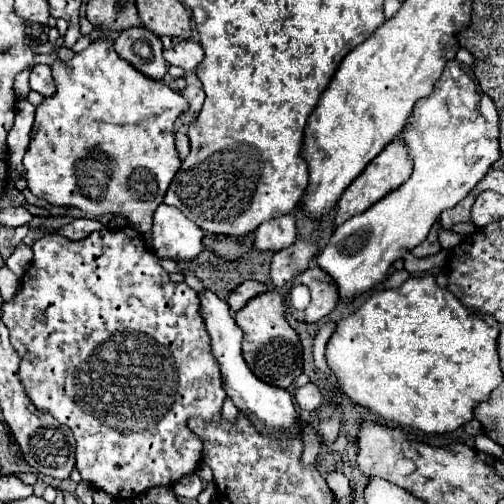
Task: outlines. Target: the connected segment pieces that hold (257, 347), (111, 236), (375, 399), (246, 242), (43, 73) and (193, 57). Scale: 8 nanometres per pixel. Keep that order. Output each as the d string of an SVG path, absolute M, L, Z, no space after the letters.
M272 288L268 292L258 294L244 308L240 308L234 318L238 320L238 326L244 330L242 352L250 370L268 384L290 388L294 378L302 374L302 344L298 334L284 316L284 300L280 290Z
M104 226L102 230L92 232L82 240L70 240L62 234L48 232L44 238L34 242L32 250L34 250L32 264L22 276L22 286L16 298L12 302L4 302L2 320L10 330L10 342L14 350L20 354L18 374L30 400L38 410L52 414L58 422L72 430L76 438L76 468L80 470L82 480L92 482L96 488L108 492L118 500L128 500L140 496L144 490L150 490L154 486L172 486L182 476L192 474L202 460L202 438L186 428L186 420L198 416L206 422L218 422L222 404L226 400L226 392L222 390L220 382L220 368L210 356L210 338L204 328L204 320L198 312L200 300L196 290L192 290L186 282L178 284L172 282L168 278L168 272L158 264L158 258L152 256L152 252L146 248L142 234L132 226L124 228Z
M434 276L408 278L400 288L376 290L350 316L342 318L328 340L326 362L336 376L340 392L354 404L366 408L384 424L400 424L426 434L448 434L472 420L472 408L488 400L490 392L502 384L500 358L496 352L500 324L492 316L480 316L440 288Z
M254 232L242 236L242 238L228 238L228 236L214 236L206 234L204 236L204 248L216 252L218 256L226 260L236 260L242 254L246 254L254 244Z
M40 64L40 66L32 68L32 72L30 72L30 88L40 92L42 96L54 94L54 80L52 80L50 66Z
M182 40L174 48L164 50L164 60L168 64L180 66L180 68L184 68L188 72L196 70L196 66L202 62L202 58L204 58L204 50L194 40Z

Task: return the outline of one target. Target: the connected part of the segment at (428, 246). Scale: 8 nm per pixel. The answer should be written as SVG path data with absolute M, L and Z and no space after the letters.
M434 224L434 228L432 228L432 230L430 230L430 234L428 234L428 238L426 238L422 244L418 244L418 246L412 250L412 254L414 254L414 256L418 256L418 258L424 258L424 256L432 256L432 254L440 252L440 244L438 244L438 230L440 230L440 226L438 226L438 224Z

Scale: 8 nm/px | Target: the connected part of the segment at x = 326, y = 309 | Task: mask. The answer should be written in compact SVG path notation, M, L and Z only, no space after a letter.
M314 266L314 268L308 268L306 272L298 274L294 278L294 286L296 284L308 286L310 294L312 294L310 306L304 312L292 312L292 316L296 320L314 324L314 322L322 320L324 316L328 316L336 308L336 304L338 304L338 288L330 280L330 276L326 276L326 272L322 272L322 268Z

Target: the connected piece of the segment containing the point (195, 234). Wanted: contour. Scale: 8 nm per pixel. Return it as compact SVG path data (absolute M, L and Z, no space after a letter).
M160 204L154 212L152 234L154 248L164 258L190 260L202 252L202 228L198 228L178 208Z

